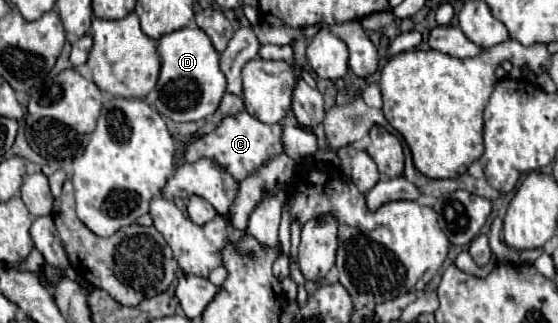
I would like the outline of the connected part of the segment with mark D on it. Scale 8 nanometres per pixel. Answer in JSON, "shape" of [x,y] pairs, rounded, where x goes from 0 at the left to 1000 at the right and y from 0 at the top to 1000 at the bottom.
{"shape":[[[349,77],[317,90],[292,108],[281,127],[281,164],[289,183],[281,245],[278,331],[289,356],[310,375],[364,375],[385,350],[403,288],[403,232],[392,220],[392,170],[382,152],[375,115]]]}

